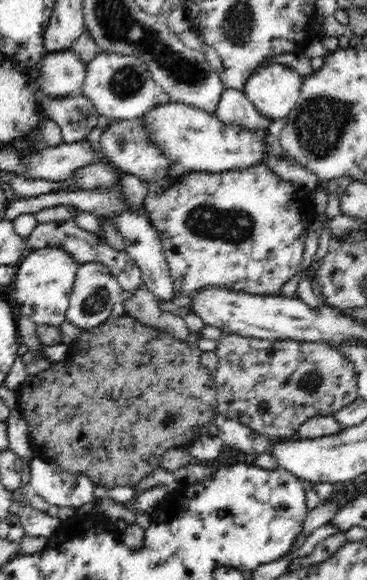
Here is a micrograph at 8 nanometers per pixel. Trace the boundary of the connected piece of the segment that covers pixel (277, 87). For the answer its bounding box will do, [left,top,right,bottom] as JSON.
[243,64,303,120]

